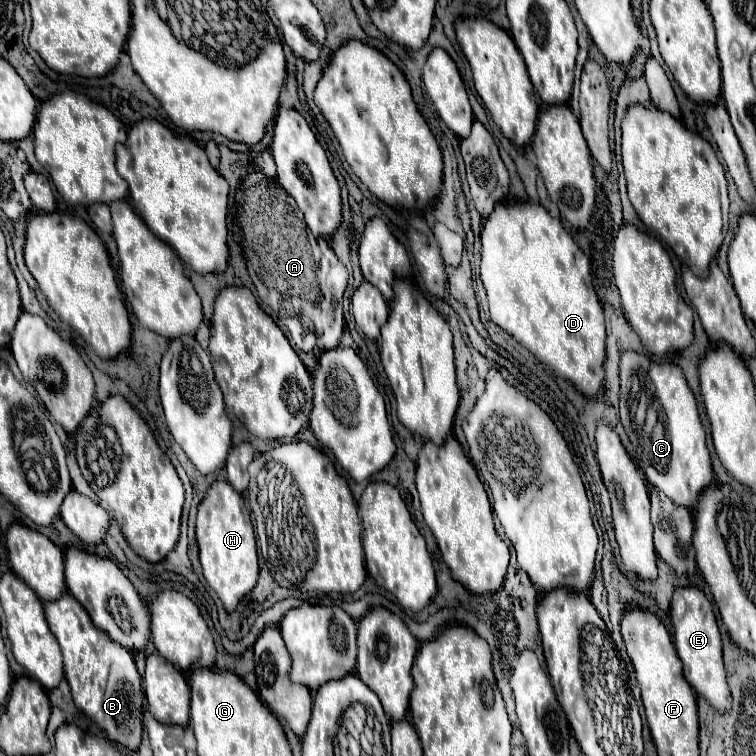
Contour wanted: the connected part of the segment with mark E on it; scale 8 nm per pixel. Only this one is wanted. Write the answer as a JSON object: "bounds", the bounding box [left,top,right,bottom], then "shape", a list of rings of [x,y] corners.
{"bounds":[671,586,731,714],"shape":[[[695,586],[675,588],[671,598],[671,622],[673,622],[673,642],[683,662],[685,680],[719,714],[727,714],[731,710],[731,692],[725,680],[725,668],[721,658],[721,636],[719,636],[713,604]]]}

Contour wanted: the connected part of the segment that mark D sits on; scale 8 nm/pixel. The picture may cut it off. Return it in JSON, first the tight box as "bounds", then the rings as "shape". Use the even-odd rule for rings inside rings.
{"bounds":[481,202,605,398],"shape":[[[515,202],[515,204],[497,204],[497,208],[493,210],[493,214],[489,216],[489,220],[485,222],[485,228],[481,232],[481,280],[485,284],[487,290],[487,300],[489,300],[489,314],[491,320],[501,326],[505,332],[509,332],[521,346],[525,346],[539,362],[547,364],[557,376],[565,378],[567,382],[571,382],[583,396],[587,398],[595,398],[597,394],[603,392],[603,382],[605,382],[605,372],[603,372],[603,362],[605,362],[605,318],[603,318],[603,308],[597,300],[597,294],[593,290],[593,282],[591,282],[591,266],[589,266],[589,258],[577,248],[575,240],[571,238],[571,234],[565,230],[565,226],[561,224],[561,220],[555,220],[541,204],[533,204],[533,202]]]}

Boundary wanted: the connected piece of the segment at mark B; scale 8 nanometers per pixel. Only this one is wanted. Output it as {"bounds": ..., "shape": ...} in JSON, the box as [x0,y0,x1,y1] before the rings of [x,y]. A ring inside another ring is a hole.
{"bounds":[43,594,145,752],"shape":[[[65,594],[59,600],[43,604],[43,608],[47,624],[63,652],[65,678],[69,682],[75,706],[93,722],[97,722],[101,730],[107,732],[111,742],[125,746],[131,752],[137,750],[143,734],[145,700],[133,654],[125,652],[119,644],[113,644],[103,632],[97,632],[93,624],[89,624],[89,614],[85,608],[81,608],[81,604],[77,604],[77,600],[73,600],[73,596]],[[103,672],[109,674],[103,676]]]}

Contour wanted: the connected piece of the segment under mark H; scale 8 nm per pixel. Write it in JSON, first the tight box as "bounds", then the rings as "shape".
{"bounds":[197,480,259,612],"shape":[[[225,480],[213,482],[207,496],[199,504],[197,512],[197,544],[199,544],[199,564],[207,584],[217,592],[223,608],[233,612],[241,598],[249,594],[257,584],[259,558],[255,546],[255,532],[251,524],[249,510],[239,492],[231,488]]]}

